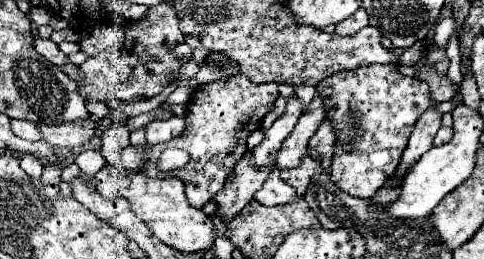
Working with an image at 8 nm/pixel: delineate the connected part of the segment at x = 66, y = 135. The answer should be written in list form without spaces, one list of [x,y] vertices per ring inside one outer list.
[[[91,119],[78,120],[76,123],[62,123],[62,125],[42,125],[36,123],[42,133],[42,139],[54,147],[76,147],[88,143],[94,136],[97,124]]]

